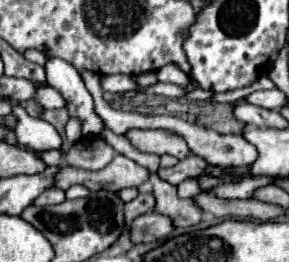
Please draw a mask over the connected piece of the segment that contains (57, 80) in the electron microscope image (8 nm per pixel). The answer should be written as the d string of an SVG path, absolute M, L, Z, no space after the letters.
M46 54L46 82L68 98L70 117L80 118L83 137L97 137L104 128L102 118L94 112L94 100L86 90L78 70L62 58Z

